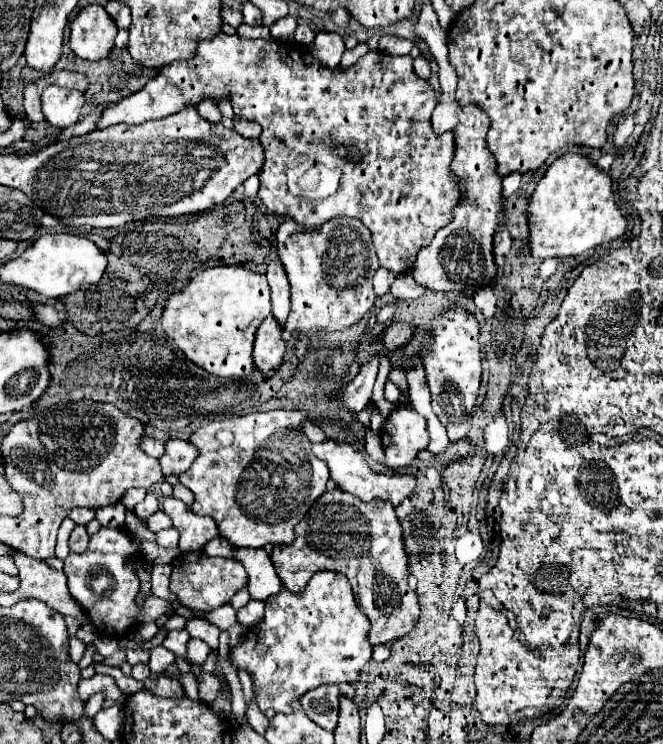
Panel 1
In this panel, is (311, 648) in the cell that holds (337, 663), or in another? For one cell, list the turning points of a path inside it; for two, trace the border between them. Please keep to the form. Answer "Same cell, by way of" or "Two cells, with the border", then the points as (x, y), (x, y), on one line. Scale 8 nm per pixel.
Same cell, by way of (324, 657)

